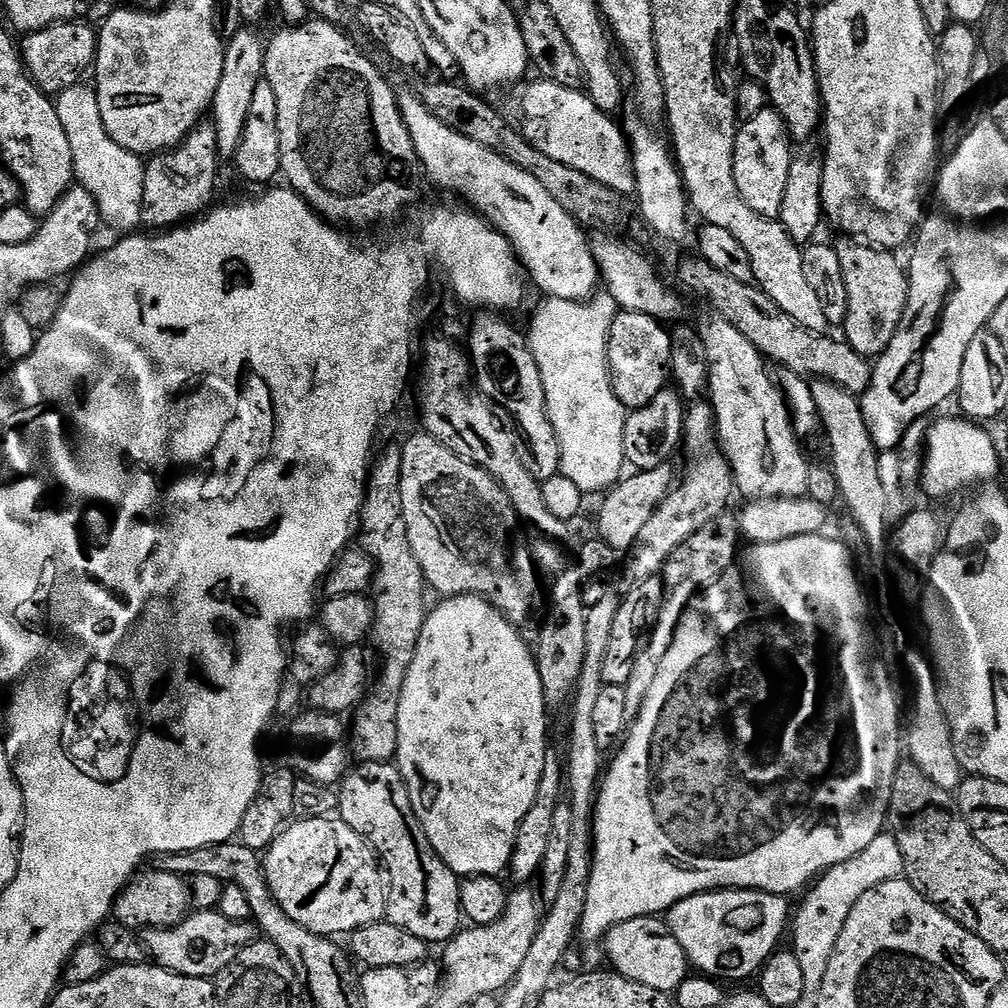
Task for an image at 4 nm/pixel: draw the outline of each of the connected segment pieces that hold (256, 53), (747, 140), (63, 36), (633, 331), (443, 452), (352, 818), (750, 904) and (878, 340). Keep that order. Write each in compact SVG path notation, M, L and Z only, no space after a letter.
M242 30L227 41L224 49L224 70L222 82L218 82L216 97L212 103L214 123L218 134L218 146L225 157L235 157L244 133L246 120L250 114L250 106L254 103L254 90L264 80L264 54L266 51L265 37L256 32Z
M764 107L760 113L745 119L739 125L734 150L734 178L738 182L738 194L760 216L779 217L782 198L786 195L786 178L790 178L790 166L794 159L793 141L783 118L775 108Z
M77 18L46 26L37 32L29 32L22 42L22 55L32 79L49 94L59 94L85 78L84 71L93 67L96 58L98 32L95 27Z
M617 311L608 335L608 371L612 374L612 385L625 408L635 410L654 402L663 388L669 387L672 371L672 334L661 321L650 314Z
M417 431L417 436L409 438L405 444L402 444L400 457L402 458L402 474L400 475L400 489L404 495L404 515L408 517L408 531L412 534L412 547L416 549L416 556L420 559L420 565L424 567L424 579L429 585L432 584L441 593L441 597L450 596L467 596L473 594L475 596L483 596L491 600L496 608L500 609L513 624L524 626L524 623L532 616L532 611L536 608L536 599L542 596L542 577L536 566L536 557L532 555L529 537L520 536L520 532L516 529L518 525L518 517L514 506L510 502L510 498L504 492L502 485L497 482L492 473L480 467L479 464L471 459L465 458L452 448L447 448L440 440L436 440L427 432Z
M364 762L359 766L361 768L353 767L339 785L338 816L346 826L350 826L350 830L354 830L372 845L386 873L387 923L402 926L402 930L410 930L410 934L422 938L429 946L447 945L462 928L461 877L452 872L450 866L442 862L434 846L430 846L430 838L426 838L426 830L422 830L422 822L418 822L414 814L414 806L410 802L410 790L407 782L402 778L399 767L392 762Z
M722 888L714 892L699 892L678 902L668 909L666 923L674 938L678 938L682 950L686 950L693 969L721 981L744 980L747 976L755 977L768 957L777 951L779 944L776 943L783 932L785 935L790 920L788 902L785 897L775 896L772 892Z
M840 238L834 247L848 295L848 313L842 325L843 339L855 352L878 358L890 346L908 305L908 274L895 251L885 250L856 238Z

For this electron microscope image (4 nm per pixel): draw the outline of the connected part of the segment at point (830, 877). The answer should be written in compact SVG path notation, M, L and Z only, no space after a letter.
M882 834L874 838L866 850L854 854L854 858L828 869L807 889L808 897L801 902L797 912L795 909L794 923L790 928L790 948L802 966L806 993L819 992L826 966L830 966L830 954L834 954L834 946L838 946L838 934L842 934L842 926L846 926L846 918L850 918L850 910L854 910L854 902L858 902L866 890L874 890L874 886L882 886L882 882L899 880L903 875L903 856L898 842L892 834Z

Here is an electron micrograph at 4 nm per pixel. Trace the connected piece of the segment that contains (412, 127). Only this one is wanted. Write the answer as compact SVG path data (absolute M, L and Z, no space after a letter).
M401 91L398 99L425 173L444 187L461 192L475 211L512 241L527 275L531 279L533 276L541 290L548 292L544 294L559 300L585 302L597 295L602 269L593 241L588 241L587 234L580 229L581 221L556 201L545 184L494 149L463 136L446 121L439 120L415 91Z

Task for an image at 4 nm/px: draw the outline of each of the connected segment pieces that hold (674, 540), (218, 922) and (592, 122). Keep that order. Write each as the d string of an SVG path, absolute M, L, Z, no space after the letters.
M700 398L687 405L684 413L683 451L688 451L688 465L684 468L684 477L679 477L678 483L662 501L660 508L650 514L646 526L642 526L634 546L627 553L628 569L624 576L629 585L646 582L646 578L654 578L663 573L666 562L678 546L686 542L698 530L716 523L725 515L728 499L734 496L734 481L732 468L720 447L716 430L716 415L707 399Z
M217 910L211 912L193 911L184 917L181 924L173 928L149 928L142 936L148 947L148 955L161 968L186 974L190 978L207 980L219 976L220 971L254 939L254 928L251 923L240 923L226 918Z
M536 78L524 90L520 108L532 120L541 120L540 128L552 145L546 151L554 162L562 162L590 178L605 184L610 190L628 198L636 191L636 174L632 153L623 127L615 124L609 113L599 108L587 91L567 88L551 78Z

